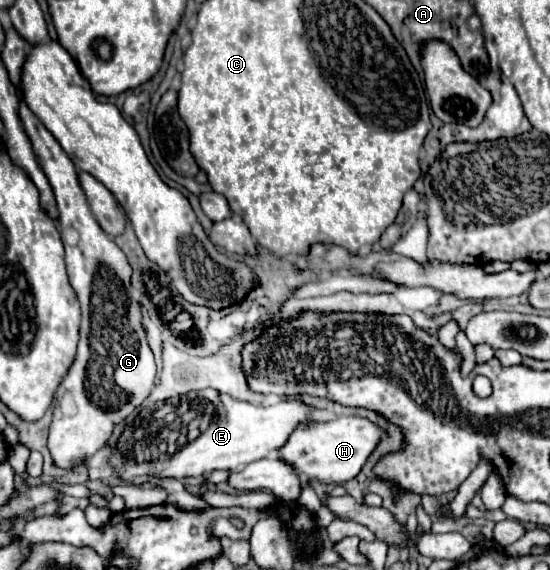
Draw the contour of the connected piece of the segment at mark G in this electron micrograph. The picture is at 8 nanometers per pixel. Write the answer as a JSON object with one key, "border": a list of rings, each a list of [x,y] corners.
{"border":[[[20,102],[20,118],[24,122],[24,130],[32,140],[34,152],[40,160],[40,166],[44,174],[50,180],[50,186],[54,188],[56,204],[60,210],[60,236],[66,250],[66,268],[68,268],[68,282],[74,288],[80,306],[82,306],[82,326],[80,326],[80,344],[78,354],[68,370],[68,376],[62,380],[56,392],[56,406],[54,416],[50,422],[50,434],[48,434],[48,448],[52,454],[52,460],[58,468],[76,468],[80,464],[90,464],[92,456],[98,454],[108,446],[108,440],[114,432],[114,428],[124,422],[128,416],[132,416],[140,404],[150,396],[154,388],[154,376],[156,376],[156,362],[154,354],[146,340],[146,330],[142,326],[142,312],[140,306],[128,296],[130,290],[130,276],[132,268],[126,260],[126,254],[110,240],[110,236],[98,226],[84,190],[80,188],[76,168],[72,160],[66,156],[66,152],[56,144],[54,136],[36,120],[32,110],[26,106],[26,102]]]}

